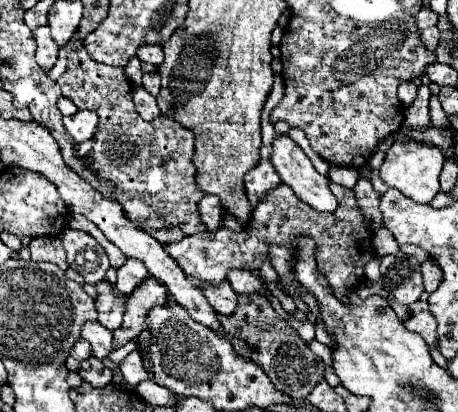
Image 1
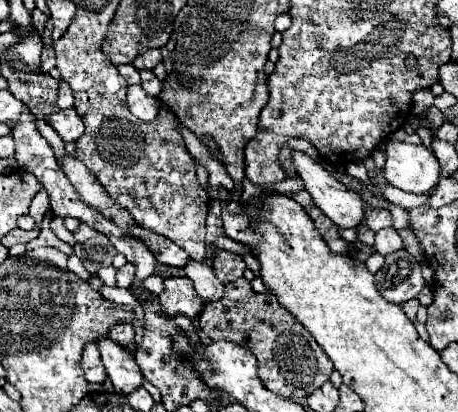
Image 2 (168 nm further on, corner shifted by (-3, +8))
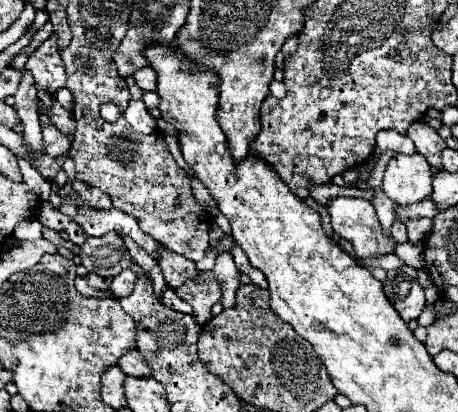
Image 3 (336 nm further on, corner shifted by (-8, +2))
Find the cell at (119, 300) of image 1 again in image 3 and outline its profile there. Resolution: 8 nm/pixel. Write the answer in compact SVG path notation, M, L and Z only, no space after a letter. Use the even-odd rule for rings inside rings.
M136 348L128 350L120 360L118 360L118 366L122 368L124 374L132 374L132 376L150 376L150 370L144 362L144 358L138 354Z

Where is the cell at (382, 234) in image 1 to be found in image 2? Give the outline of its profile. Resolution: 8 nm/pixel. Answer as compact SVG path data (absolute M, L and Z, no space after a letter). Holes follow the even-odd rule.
M383 228L381 232L375 234L375 244L373 246L375 246L375 250L379 254L387 256L387 254L391 254L395 250L401 250L403 242L401 242L401 238L399 238L395 228Z

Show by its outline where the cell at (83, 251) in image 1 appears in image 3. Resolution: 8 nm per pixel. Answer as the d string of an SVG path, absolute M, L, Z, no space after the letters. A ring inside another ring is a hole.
M104 234L100 238L88 236L82 246L82 266L88 272L94 272L102 278L118 276L132 264L132 256L128 254L122 238L118 234Z

